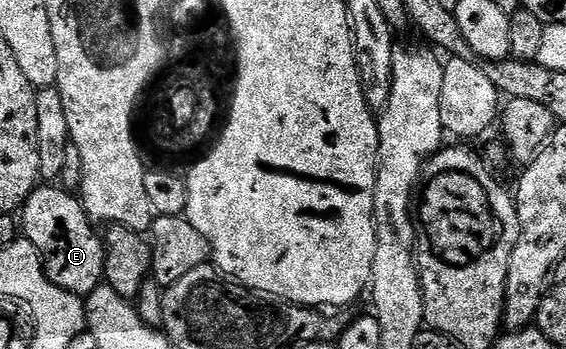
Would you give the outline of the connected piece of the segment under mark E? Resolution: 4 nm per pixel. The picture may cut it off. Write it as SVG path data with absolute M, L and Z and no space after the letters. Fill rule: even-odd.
M60 185L37 186L19 212L19 227L24 238L37 247L45 276L56 287L78 297L87 297L95 288L102 286L105 245L76 194Z

